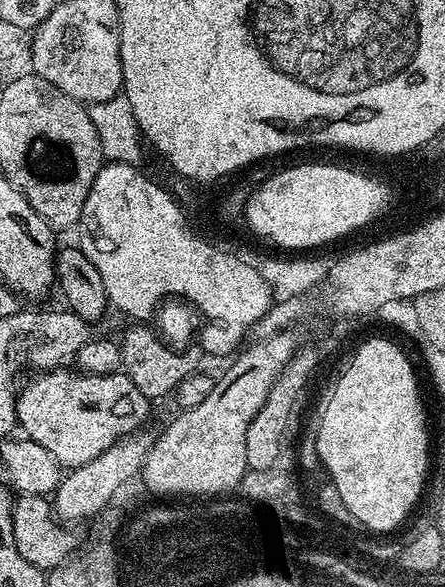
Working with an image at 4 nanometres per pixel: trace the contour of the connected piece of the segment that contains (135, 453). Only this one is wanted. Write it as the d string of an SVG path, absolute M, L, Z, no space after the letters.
M138 431L122 437L114 445L107 447L107 451L91 459L91 463L83 463L83 467L68 470L51 494L51 509L56 520L73 523L69 521L79 521L99 512L132 477L134 480L144 467L149 449L155 440L152 432L145 432Z

